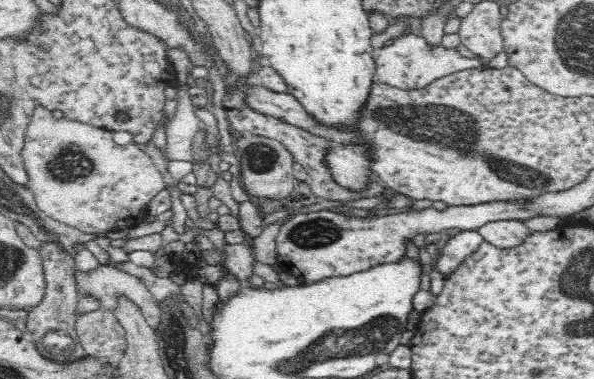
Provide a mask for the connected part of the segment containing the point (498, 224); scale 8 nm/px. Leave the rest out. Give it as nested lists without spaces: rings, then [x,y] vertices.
[[[493,220],[477,230],[485,241],[499,248],[515,247],[530,234],[529,228],[517,220]]]

